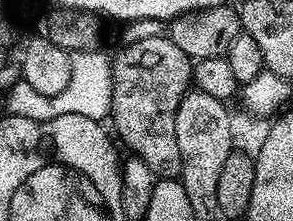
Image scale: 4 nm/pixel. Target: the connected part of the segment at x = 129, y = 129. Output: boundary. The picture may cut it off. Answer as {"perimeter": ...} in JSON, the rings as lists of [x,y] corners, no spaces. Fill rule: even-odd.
{"perimeter":[[[160,35],[131,41],[113,57],[111,64],[111,112],[109,121],[115,124],[113,133],[120,142],[131,148],[130,152],[140,157],[149,167],[149,171],[155,173],[159,179],[178,178],[181,171],[181,151],[177,151],[177,135],[175,134],[175,120],[177,119],[177,107],[193,81],[193,62],[190,57],[173,43],[170,36]]]}

